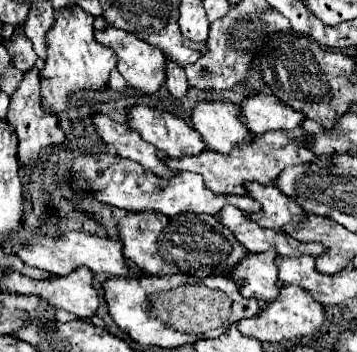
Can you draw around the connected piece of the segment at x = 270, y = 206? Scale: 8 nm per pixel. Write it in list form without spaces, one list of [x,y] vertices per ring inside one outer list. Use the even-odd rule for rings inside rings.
[[[249,181],[249,183],[243,183],[243,187],[247,195],[261,205],[259,213],[247,215],[259,227],[277,231],[283,225],[297,223],[297,219],[305,215],[305,211],[297,203],[293,203],[293,199],[285,199],[285,195],[281,195],[281,191],[277,191],[275,185],[261,185],[261,183]]]

